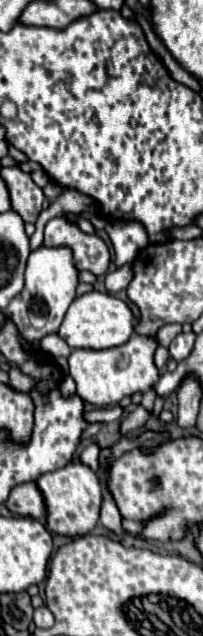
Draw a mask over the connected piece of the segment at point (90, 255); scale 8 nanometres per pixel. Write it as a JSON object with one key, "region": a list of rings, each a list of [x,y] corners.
{"region":[[[55,217],[51,221],[47,221],[45,225],[45,239],[43,239],[43,247],[69,247],[73,251],[73,261],[77,269],[87,269],[93,275],[105,275],[107,267],[109,267],[109,249],[105,245],[105,241],[99,235],[87,235],[83,233],[77,225],[69,223],[65,217]]]}

